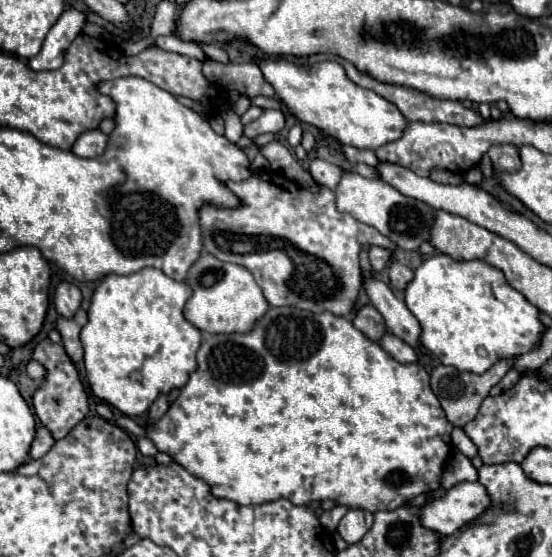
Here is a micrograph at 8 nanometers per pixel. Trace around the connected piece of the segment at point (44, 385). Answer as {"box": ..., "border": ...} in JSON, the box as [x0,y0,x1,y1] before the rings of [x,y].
{"box":[33,339,89,439],"border":[[[43,339],[41,343],[37,343],[37,347],[33,349],[33,361],[41,363],[45,367],[45,377],[39,385],[39,389],[33,395],[33,407],[35,413],[39,417],[39,421],[53,433],[55,439],[65,437],[79,421],[85,419],[89,405],[87,405],[87,392],[83,389],[83,383],[79,379],[79,373],[71,361],[71,357],[67,357],[65,349],[61,343],[53,343],[51,339]]]}

